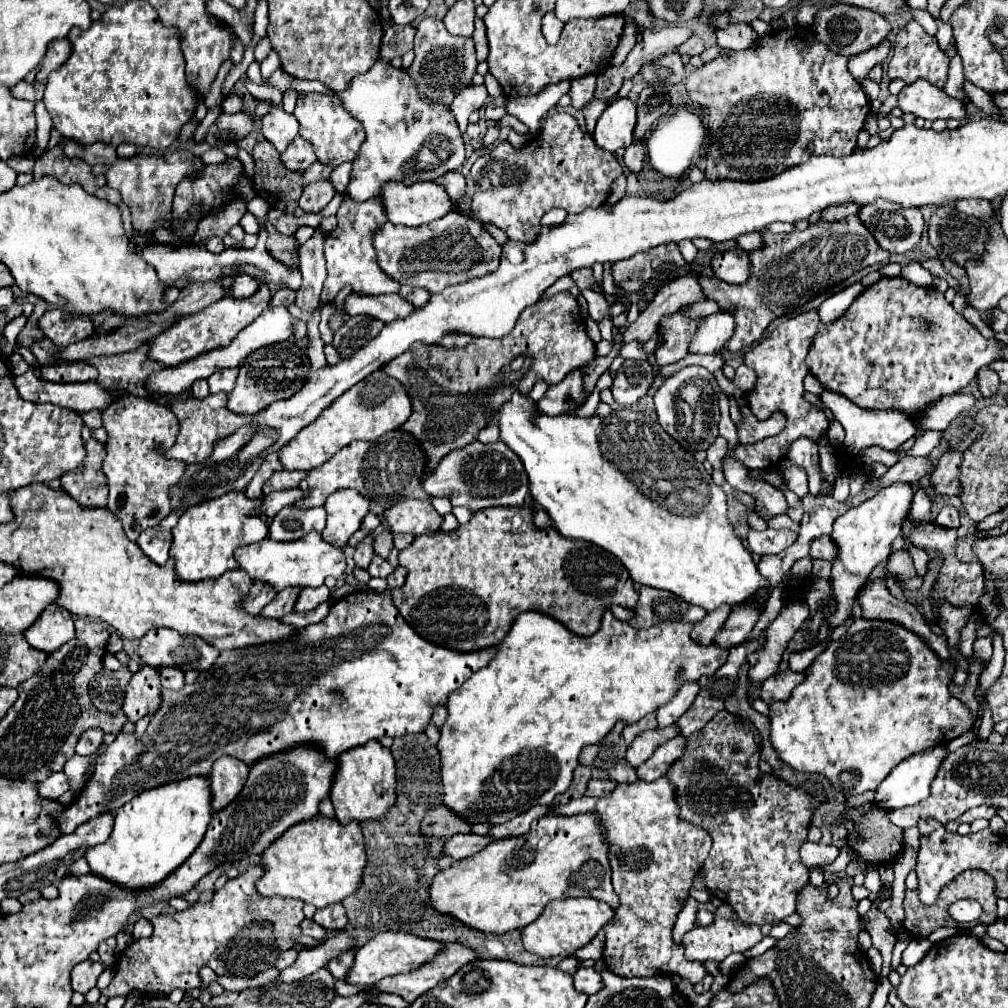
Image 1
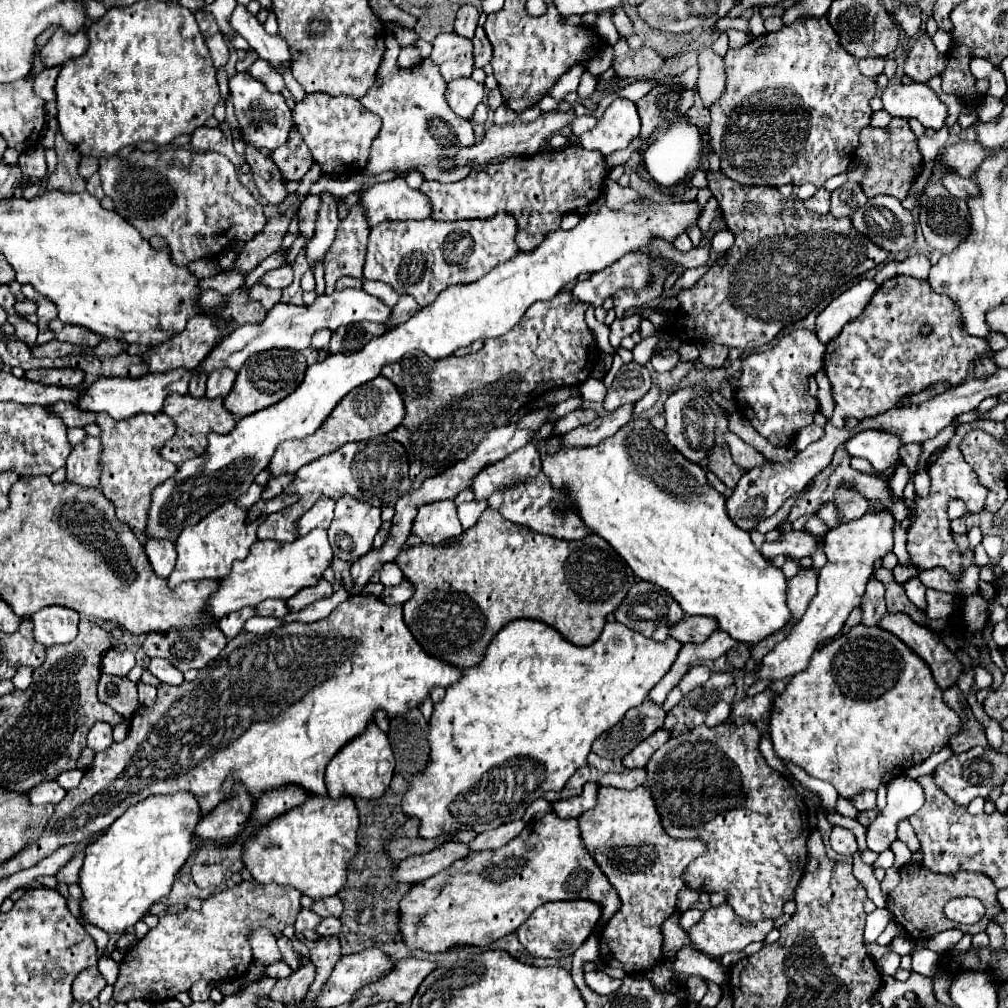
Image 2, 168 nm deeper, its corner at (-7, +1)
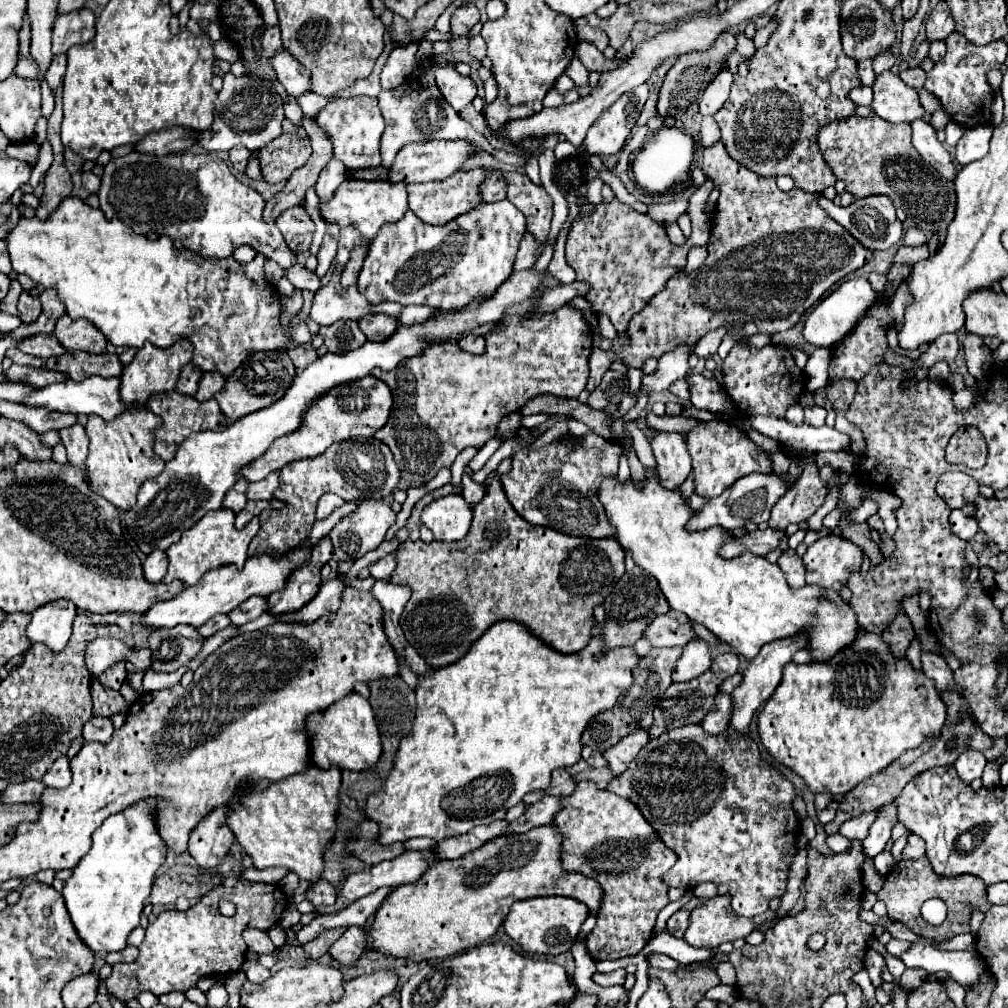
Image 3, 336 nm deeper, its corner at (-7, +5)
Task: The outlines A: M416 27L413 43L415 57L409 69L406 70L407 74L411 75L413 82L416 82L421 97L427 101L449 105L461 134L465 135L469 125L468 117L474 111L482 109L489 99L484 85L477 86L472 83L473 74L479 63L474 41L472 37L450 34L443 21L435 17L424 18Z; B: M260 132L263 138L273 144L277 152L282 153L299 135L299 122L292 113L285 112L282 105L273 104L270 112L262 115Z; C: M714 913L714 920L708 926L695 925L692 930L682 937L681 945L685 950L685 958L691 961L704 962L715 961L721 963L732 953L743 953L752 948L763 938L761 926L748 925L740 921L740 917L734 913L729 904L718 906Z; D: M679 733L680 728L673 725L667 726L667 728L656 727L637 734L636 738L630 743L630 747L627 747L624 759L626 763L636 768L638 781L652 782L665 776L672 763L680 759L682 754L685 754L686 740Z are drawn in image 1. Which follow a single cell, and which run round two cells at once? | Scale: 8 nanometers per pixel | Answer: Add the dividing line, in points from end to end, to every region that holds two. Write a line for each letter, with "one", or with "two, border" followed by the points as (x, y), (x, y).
A: two, border (472, 85), (469, 84), (460, 89), (454, 95), (450, 105)
B: one
C: one
D: two, border (679, 735), (675, 735), (660, 745), (636, 768)

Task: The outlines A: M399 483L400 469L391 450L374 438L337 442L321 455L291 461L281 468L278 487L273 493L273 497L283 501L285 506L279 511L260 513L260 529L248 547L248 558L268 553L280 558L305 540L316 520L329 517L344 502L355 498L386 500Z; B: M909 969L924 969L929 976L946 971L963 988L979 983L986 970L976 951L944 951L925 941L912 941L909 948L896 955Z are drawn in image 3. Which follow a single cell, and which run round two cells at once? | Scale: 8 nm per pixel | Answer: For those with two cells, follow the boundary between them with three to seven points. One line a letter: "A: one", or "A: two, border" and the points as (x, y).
A: two, border (344, 501), (334, 493), (326, 493), (317, 501), (315, 508), (316, 519)
B: one

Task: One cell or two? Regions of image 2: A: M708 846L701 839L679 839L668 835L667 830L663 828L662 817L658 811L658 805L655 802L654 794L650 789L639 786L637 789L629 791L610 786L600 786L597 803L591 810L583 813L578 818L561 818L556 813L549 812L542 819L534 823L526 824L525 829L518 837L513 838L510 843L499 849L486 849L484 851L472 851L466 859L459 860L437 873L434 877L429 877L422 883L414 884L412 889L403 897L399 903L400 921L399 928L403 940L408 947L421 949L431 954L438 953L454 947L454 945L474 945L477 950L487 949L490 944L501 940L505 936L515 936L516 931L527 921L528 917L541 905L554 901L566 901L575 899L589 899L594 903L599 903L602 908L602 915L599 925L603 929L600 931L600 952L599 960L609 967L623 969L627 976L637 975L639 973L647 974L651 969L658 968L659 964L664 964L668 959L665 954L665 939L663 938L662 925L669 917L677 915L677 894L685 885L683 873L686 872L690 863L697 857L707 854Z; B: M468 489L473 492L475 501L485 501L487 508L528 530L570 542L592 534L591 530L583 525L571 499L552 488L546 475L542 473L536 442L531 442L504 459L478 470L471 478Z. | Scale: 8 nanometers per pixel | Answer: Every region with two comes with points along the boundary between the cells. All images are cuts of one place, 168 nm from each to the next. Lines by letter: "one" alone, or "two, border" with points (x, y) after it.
A: two, border (578, 817), (582, 842), (598, 862), (620, 899), (617, 912), (601, 925)
B: two, border (541, 471), (537, 476), (528, 479), (516, 487), (505, 491), (496, 491), (485, 501)

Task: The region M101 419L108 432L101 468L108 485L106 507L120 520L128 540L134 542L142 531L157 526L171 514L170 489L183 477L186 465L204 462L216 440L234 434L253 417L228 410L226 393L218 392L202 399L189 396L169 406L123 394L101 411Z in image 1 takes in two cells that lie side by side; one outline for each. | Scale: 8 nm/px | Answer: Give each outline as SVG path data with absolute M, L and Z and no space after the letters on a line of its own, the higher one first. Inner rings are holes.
M224 392L208 394L207 398L196 399L191 396L185 400L169 403L169 408L179 423L179 432L174 445L165 450L168 459L179 460L188 464L202 463L212 454L216 440L227 438L241 426L253 420L252 416L236 414L227 408L227 395Z
M133 394L113 399L101 411L101 419L108 432L101 468L108 485L106 507L120 520L128 540L134 542L142 531L157 526L171 514L170 489L183 477L187 464L168 459L164 453L174 445L179 423L169 406Z

